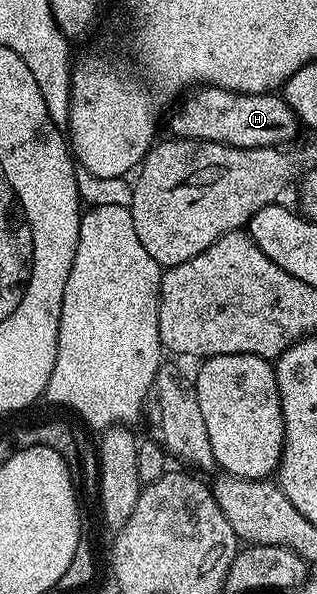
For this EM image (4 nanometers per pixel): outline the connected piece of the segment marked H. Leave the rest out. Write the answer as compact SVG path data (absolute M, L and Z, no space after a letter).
M203 84L192 89L183 100L171 114L170 133L177 138L200 138L206 142L220 142L248 150L290 143L294 139L291 137L301 130L301 123L287 101L275 92L235 94L231 90L222 90L219 86Z

